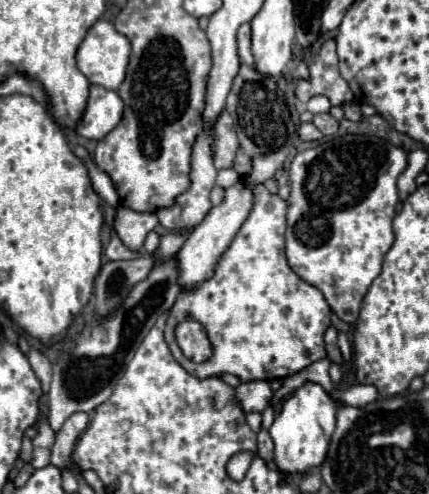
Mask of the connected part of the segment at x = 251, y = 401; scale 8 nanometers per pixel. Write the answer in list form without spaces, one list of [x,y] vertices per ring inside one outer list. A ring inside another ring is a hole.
[[[253,380],[253,382],[243,382],[235,388],[237,402],[245,412],[263,412],[273,396],[273,390],[269,382],[265,380]]]

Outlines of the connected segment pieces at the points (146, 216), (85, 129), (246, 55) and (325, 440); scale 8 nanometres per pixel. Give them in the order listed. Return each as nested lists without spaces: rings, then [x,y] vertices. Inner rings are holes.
[[[117,206],[113,230],[123,240],[125,246],[131,250],[141,250],[145,236],[157,226],[157,214],[155,212],[133,212],[131,208]]]
[[[91,86],[87,110],[77,126],[77,134],[91,140],[101,140],[109,134],[123,116],[123,100],[115,90]]]
[[[243,24],[239,28],[239,34],[237,34],[237,44],[239,44],[239,56],[245,64],[253,66],[253,54],[251,54],[251,26],[249,24]]]
[[[307,382],[299,390],[295,390],[283,402],[269,430],[275,442],[273,454],[277,470],[283,474],[305,474],[313,468],[319,468],[325,460],[325,452],[329,450],[329,440],[335,430],[335,414],[337,414],[335,402],[319,384]]]

